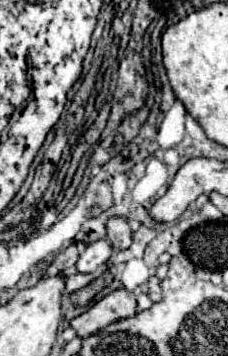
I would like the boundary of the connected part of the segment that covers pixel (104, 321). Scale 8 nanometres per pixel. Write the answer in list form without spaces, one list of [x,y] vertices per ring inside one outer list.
[[[116,289],[110,295],[106,295],[104,299],[100,299],[98,303],[94,303],[86,313],[78,315],[76,319],[70,321],[70,325],[74,327],[74,331],[78,333],[80,339],[86,339],[94,333],[98,333],[100,329],[136,315],[136,297],[134,293],[126,291],[126,289]]]

